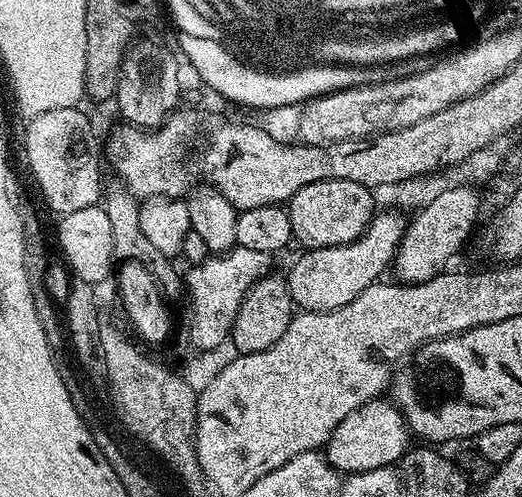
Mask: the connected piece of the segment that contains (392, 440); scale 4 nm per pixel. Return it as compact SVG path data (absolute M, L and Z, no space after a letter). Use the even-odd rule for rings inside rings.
M391 400L367 401L358 407L358 411L350 411L350 415L346 415L346 419L334 427L326 446L326 456L341 475L387 469L395 466L408 452L408 437L410 438L410 430L404 416Z

